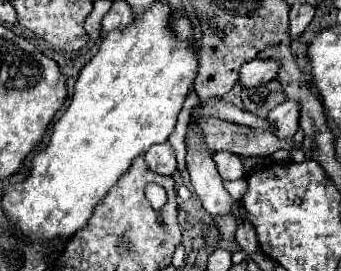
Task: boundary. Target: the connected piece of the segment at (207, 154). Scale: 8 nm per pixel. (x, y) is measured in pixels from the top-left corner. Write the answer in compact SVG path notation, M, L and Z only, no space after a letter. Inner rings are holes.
M189 131L185 143L187 143L187 171L191 175L193 189L201 199L205 211L211 217L229 215L233 207L233 197L223 187L215 161L211 159L211 151L203 143L201 131Z

